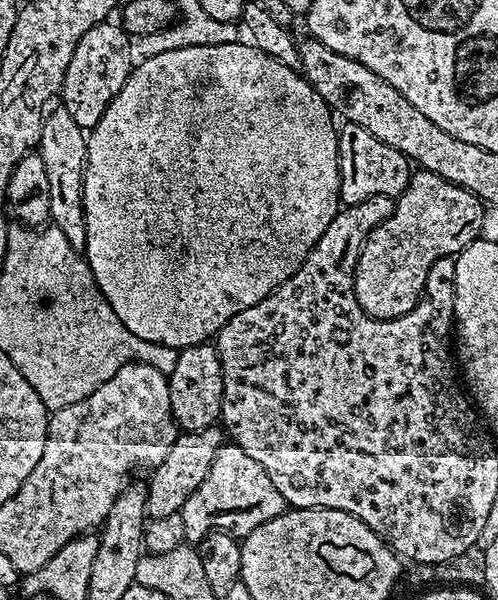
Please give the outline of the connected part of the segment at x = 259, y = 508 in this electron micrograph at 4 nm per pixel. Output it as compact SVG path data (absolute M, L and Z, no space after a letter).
M225 442L221 450L217 450L217 458L213 458L213 466L209 466L205 482L201 482L201 486L197 486L197 490L193 490L185 502L181 513L182 539L198 542L211 532L248 533L277 518L288 508L277 486L273 486L269 474L265 474L265 470L261 470L261 466L257 466L257 462L253 462L253 458L249 458L239 444Z

